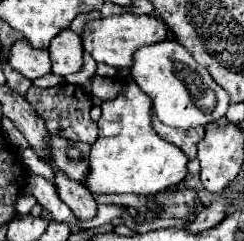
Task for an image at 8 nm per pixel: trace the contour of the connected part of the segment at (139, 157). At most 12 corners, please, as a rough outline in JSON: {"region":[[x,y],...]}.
{"region":[[133,80],[105,100],[93,194],[157,194],[189,158],[153,130]]}

